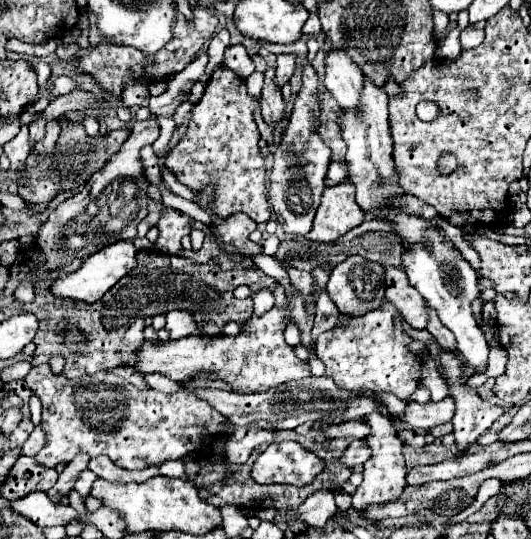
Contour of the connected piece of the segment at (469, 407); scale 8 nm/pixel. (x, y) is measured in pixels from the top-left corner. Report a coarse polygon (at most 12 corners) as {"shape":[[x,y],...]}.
{"shape":[[440,352],[456,402],[452,418],[460,452],[506,410],[484,402],[462,382],[454,354]]}

